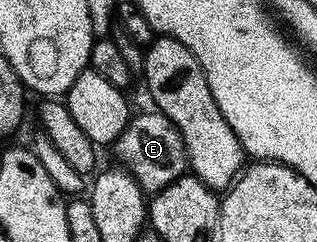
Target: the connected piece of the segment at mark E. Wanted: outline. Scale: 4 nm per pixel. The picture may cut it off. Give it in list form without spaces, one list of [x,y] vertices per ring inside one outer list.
[[[148,110],[130,118],[117,142],[112,144],[111,151],[117,154],[116,162],[136,177],[145,192],[156,193],[189,171],[189,154],[175,124],[163,112]]]

